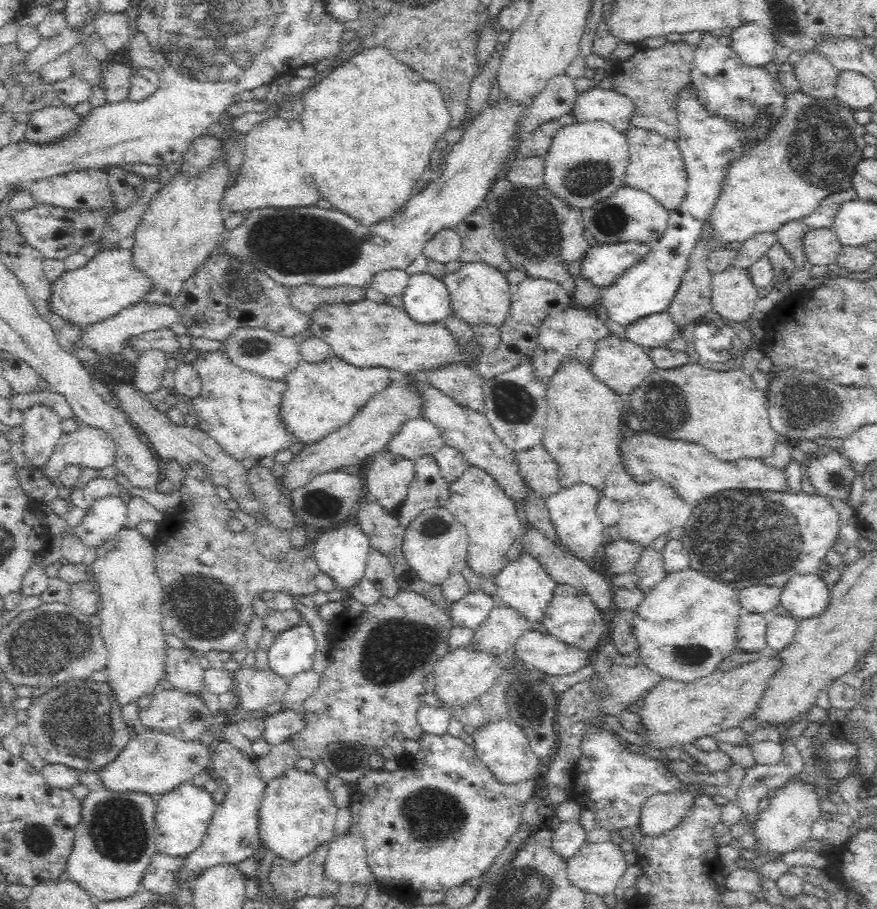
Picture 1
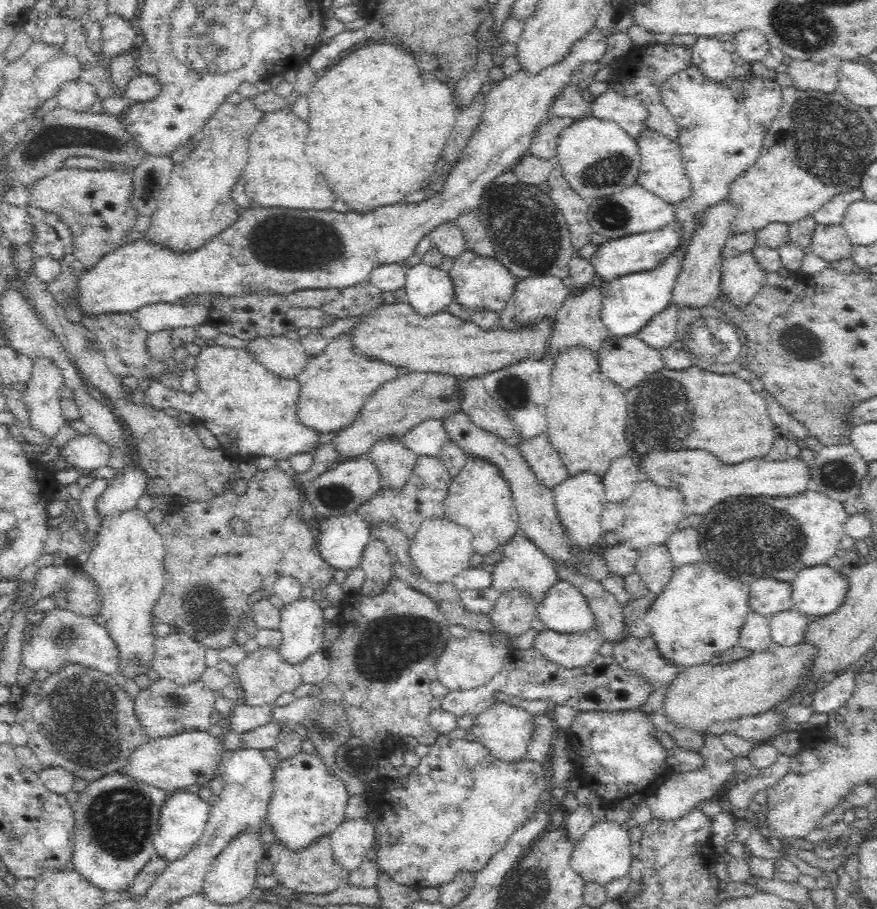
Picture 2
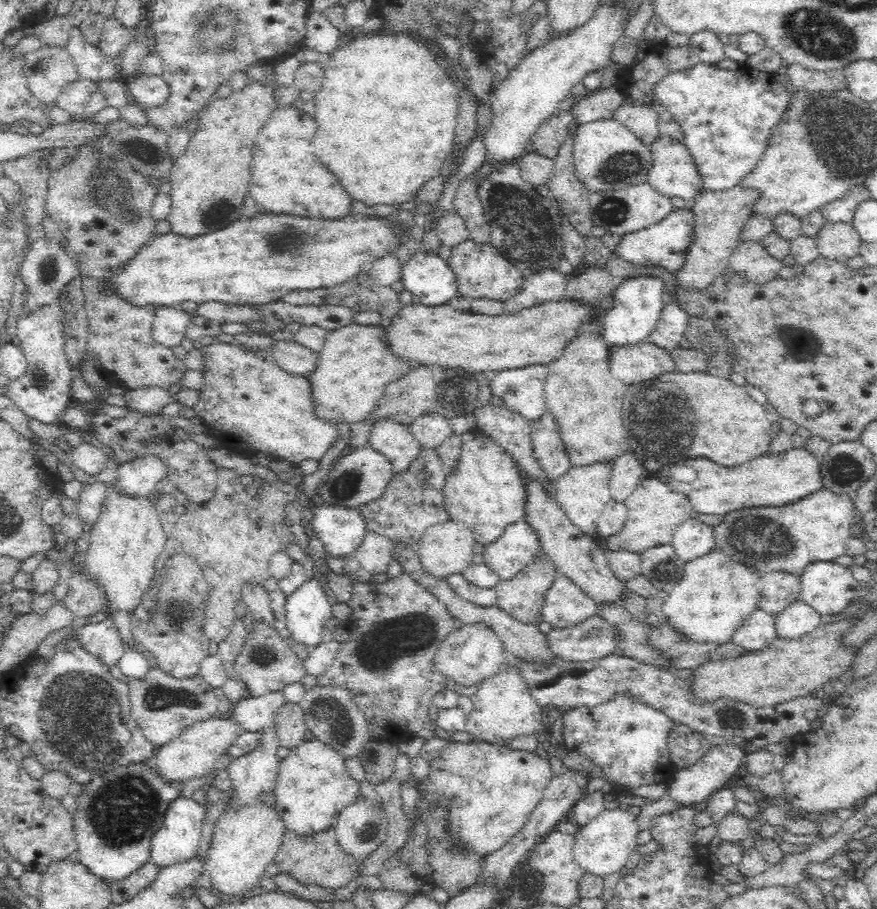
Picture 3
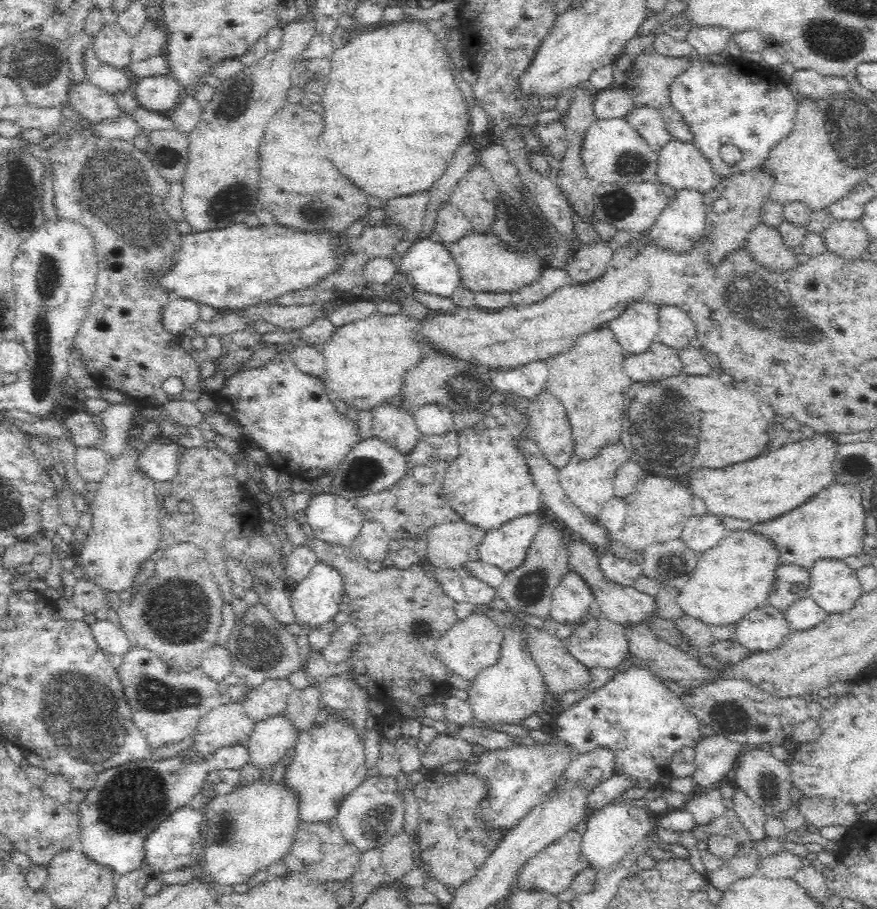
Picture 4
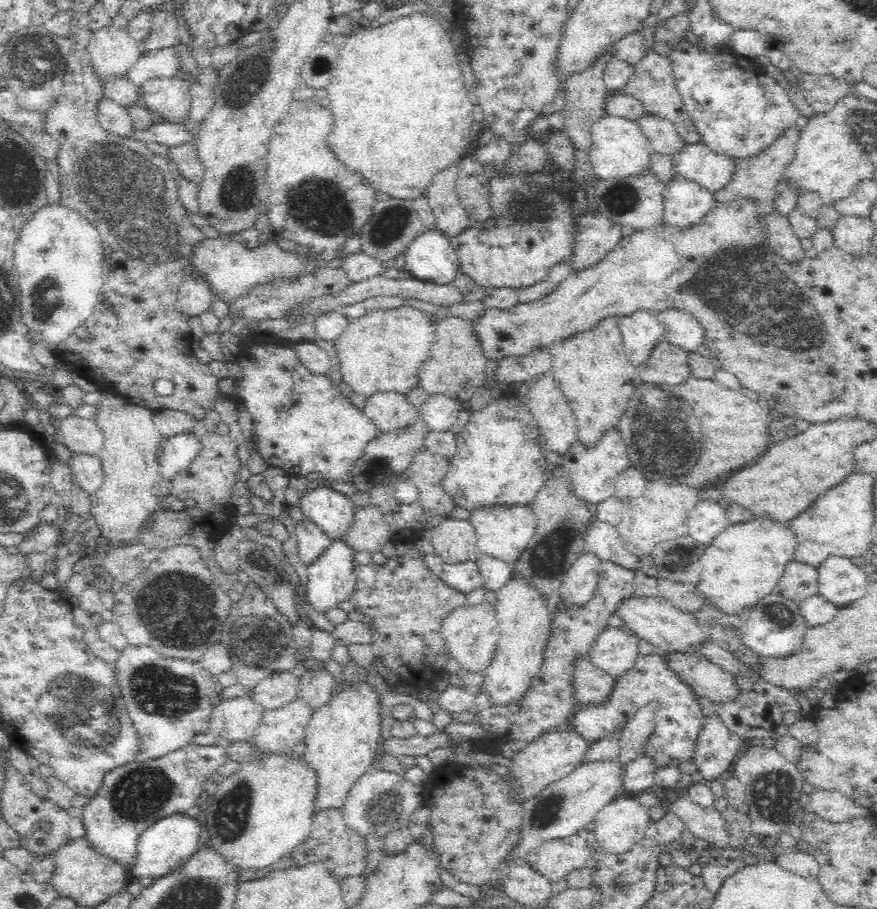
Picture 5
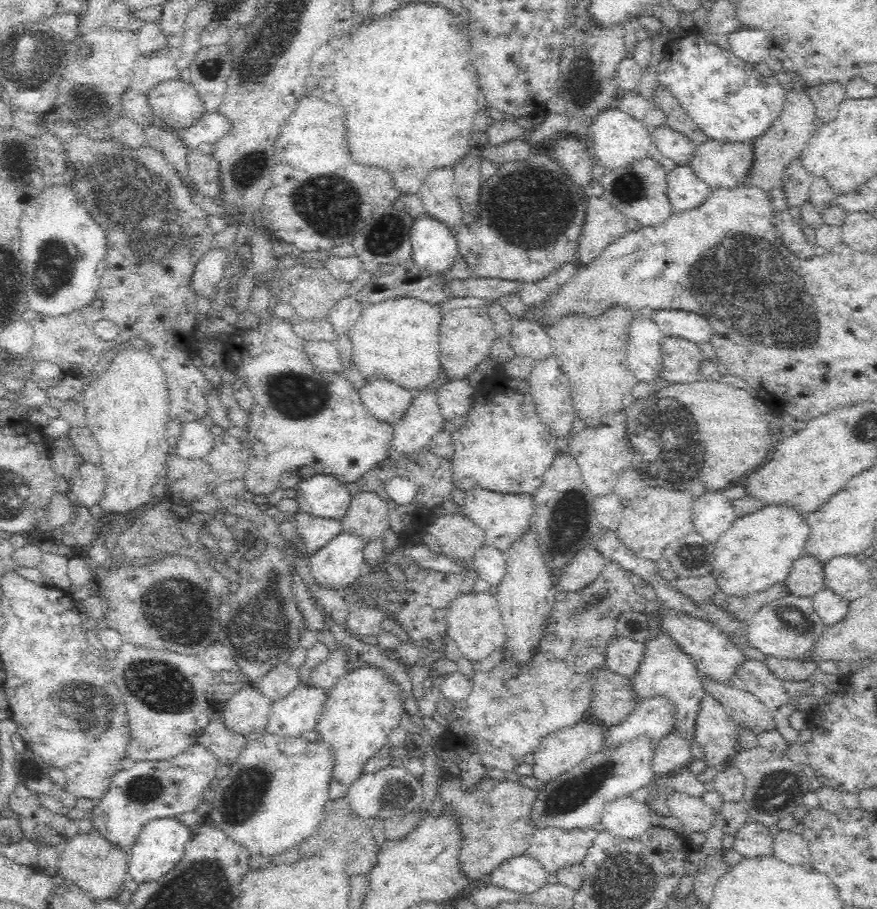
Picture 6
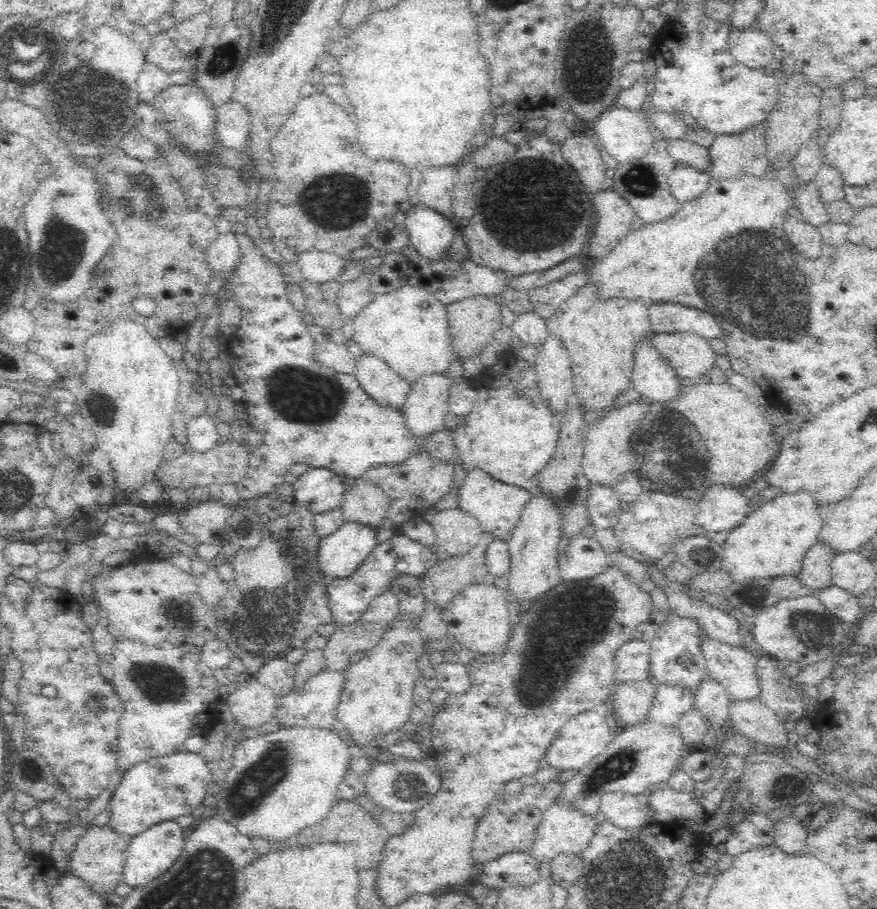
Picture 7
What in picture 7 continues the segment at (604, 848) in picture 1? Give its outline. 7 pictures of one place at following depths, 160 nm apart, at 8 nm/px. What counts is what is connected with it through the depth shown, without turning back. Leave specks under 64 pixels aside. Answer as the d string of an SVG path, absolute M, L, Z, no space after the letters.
M610 791L599 798L599 817L623 829L648 825L650 816L647 809L638 802L635 794L626 791Z

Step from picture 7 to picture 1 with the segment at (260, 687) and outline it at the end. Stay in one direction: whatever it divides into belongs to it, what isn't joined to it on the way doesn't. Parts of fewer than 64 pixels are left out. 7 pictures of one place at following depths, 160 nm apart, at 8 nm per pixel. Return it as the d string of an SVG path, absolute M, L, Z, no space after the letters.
M142 729L136 738L124 746L114 762L98 772L99 783L114 791L144 792L157 799L174 790L177 785L191 782L202 770L210 768L210 764L207 738L180 740L168 734Z

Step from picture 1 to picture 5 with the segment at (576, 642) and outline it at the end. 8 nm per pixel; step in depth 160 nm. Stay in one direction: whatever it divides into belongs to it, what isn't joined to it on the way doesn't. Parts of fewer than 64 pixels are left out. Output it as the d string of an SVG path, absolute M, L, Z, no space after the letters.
M588 551L584 552L566 571L559 593L566 603L586 603L599 580L601 561Z

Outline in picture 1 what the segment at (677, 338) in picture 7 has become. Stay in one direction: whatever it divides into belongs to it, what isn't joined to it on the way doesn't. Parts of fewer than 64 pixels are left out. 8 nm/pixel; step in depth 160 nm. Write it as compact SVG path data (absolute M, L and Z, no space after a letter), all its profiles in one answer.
M613 333L597 342L596 353L589 367L600 381L625 397L637 386L640 386L642 381L656 369L653 359L649 356L648 349Z

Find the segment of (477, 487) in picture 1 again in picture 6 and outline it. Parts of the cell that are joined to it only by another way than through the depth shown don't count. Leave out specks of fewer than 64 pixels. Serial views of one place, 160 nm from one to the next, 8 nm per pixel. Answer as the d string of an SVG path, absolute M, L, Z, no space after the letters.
M499 367L480 383L475 397L482 400L473 402L466 422L460 429L451 432L453 486L464 492L480 485L486 489L500 490L500 493L533 495L542 486L544 471L555 459L556 438L536 414L528 380L511 378L504 373L504 368Z

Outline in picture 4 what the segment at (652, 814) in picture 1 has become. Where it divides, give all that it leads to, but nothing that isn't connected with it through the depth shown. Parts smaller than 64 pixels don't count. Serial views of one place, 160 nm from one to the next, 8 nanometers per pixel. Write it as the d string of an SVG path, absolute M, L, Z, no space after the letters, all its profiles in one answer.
M718 733L701 738L700 742L693 748L696 767L694 774L692 774L692 780L696 784L696 790L713 788L729 780L734 762L740 754L740 748L740 743L733 743L730 739Z

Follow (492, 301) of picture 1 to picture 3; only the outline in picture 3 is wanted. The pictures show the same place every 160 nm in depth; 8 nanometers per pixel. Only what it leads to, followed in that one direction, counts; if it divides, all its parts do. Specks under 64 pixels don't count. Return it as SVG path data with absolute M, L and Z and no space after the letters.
M468 238L452 247L448 261L450 269L454 271L458 279L458 294L470 299L488 298L504 302L512 298L522 288L525 281L518 266L510 262L510 259L504 257L490 243L478 243Z

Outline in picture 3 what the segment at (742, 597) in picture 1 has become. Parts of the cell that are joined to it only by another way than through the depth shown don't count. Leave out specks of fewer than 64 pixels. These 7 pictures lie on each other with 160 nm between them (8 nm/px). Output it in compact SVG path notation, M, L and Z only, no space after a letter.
M770 571L761 573L761 610L777 616L794 601L800 600L801 578L790 571Z

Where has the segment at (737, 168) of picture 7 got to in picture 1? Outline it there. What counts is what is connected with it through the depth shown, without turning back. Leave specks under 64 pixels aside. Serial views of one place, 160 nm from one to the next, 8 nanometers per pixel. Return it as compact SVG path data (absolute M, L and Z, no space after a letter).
M634 126L628 127L625 136L628 140L630 159L625 186L647 192L668 211L678 209L686 194L687 174L684 171L683 156L677 142L655 131Z

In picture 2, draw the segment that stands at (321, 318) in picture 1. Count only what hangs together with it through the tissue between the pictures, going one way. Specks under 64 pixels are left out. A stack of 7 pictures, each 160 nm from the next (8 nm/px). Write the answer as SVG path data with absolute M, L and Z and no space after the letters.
M401 300L391 303L387 301L383 306L378 306L368 316L360 316L359 322L350 332L357 354L364 354L400 368L405 372L417 373L442 373L458 377L480 377L485 374L513 366L522 360L541 361L549 354L552 328L556 322L555 315L540 317L537 321L526 321L517 329L506 329L498 325L488 330L480 328L470 319L458 318L450 311L440 311L438 314L422 315L410 305L410 302Z

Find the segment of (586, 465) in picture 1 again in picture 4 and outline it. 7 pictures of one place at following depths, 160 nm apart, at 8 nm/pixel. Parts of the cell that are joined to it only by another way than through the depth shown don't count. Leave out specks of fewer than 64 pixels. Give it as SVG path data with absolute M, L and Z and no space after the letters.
M607 325L578 337L563 353L545 361L549 368L545 388L566 407L575 454L583 459L594 458L608 442L619 442L624 400L633 384L628 373L624 372L626 353Z

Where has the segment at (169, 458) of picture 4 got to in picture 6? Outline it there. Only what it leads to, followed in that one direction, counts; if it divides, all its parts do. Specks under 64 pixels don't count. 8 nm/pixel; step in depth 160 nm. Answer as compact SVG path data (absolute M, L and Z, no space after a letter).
M190 421L181 425L181 436L174 452L184 458L201 459L214 446L214 436L210 433L208 421Z

